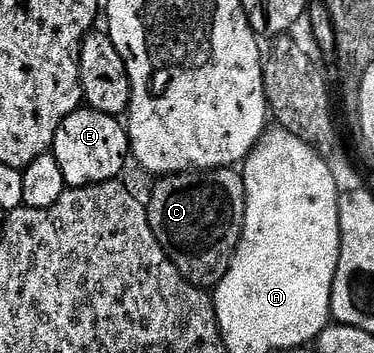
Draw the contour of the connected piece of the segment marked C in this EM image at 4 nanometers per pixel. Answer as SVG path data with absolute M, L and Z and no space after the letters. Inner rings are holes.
M218 169L216 171L203 171L200 173L182 173L180 175L167 175L156 180L153 192L147 198L147 210L149 213L149 224L159 241L161 248L168 253L169 260L179 269L181 276L188 283L194 283L195 286L202 289L213 289L225 279L225 274L229 271L229 266L233 263L233 254L238 254L242 246L241 229L245 225L245 176L237 169Z

